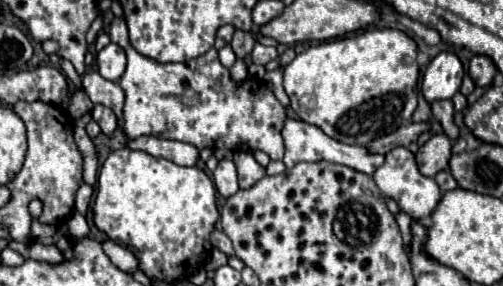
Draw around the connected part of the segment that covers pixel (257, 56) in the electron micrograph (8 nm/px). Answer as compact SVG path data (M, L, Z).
M256 42L254 50L252 50L252 62L254 62L254 64L266 66L266 64L268 64L270 60L274 60L274 58L278 58L278 50L276 50L274 46L262 46L262 44Z

